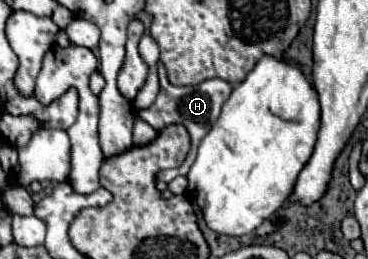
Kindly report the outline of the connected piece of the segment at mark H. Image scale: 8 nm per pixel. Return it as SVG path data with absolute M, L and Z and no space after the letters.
M160 61L158 62L158 78L160 85L158 98L156 98L156 102L154 102L148 110L138 112L138 118L146 120L146 122L148 122L154 130L158 130L158 132L160 132L162 128L170 126L170 124L182 124L182 126L186 126L186 130L188 130L188 134L190 134L190 138L192 138L192 144L190 144L190 150L188 150L188 156L186 156L184 164L182 164L180 168L160 170L160 172L156 174L158 180L170 182L172 178L176 178L176 176L180 176L180 174L182 174L182 176L188 174L188 170L190 170L190 166L192 166L192 162L194 162L194 158L196 158L198 144L200 144L202 138L208 134L208 130L210 130L212 124L216 122L216 118L220 116L220 108L222 108L222 104L228 100L228 96L230 96L230 92L232 92L232 86L230 86L226 80L222 80L222 78L204 80L204 82L198 84L198 86L172 86L172 84L168 82L168 78L166 78L166 69Z

